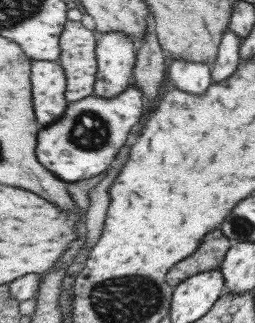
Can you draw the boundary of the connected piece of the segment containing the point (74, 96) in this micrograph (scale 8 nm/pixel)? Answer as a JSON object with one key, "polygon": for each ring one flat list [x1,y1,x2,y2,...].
{"polygon":[[67,20,59,34,57,62,65,76,64,96,68,103,92,95,95,83,95,35,81,22]]}

